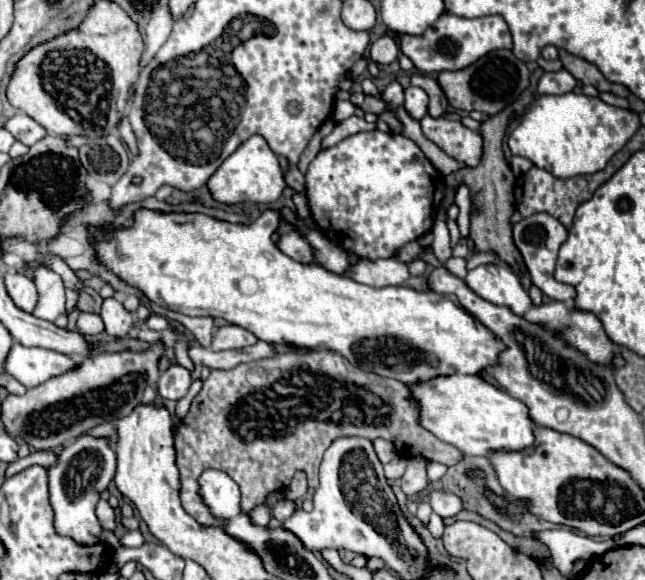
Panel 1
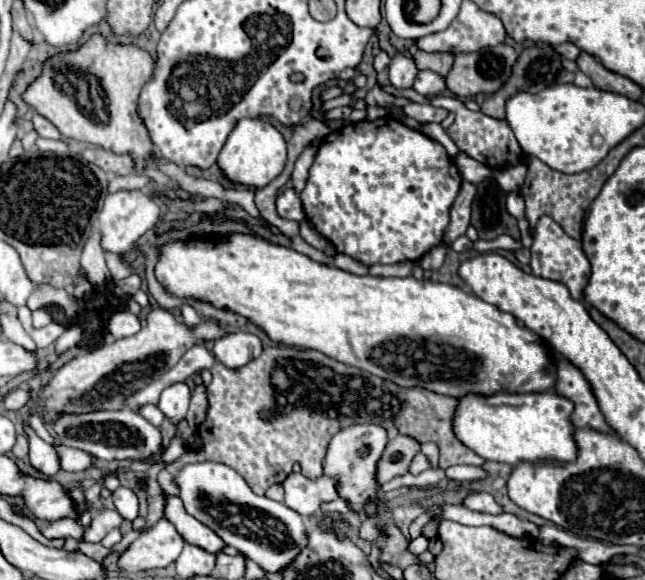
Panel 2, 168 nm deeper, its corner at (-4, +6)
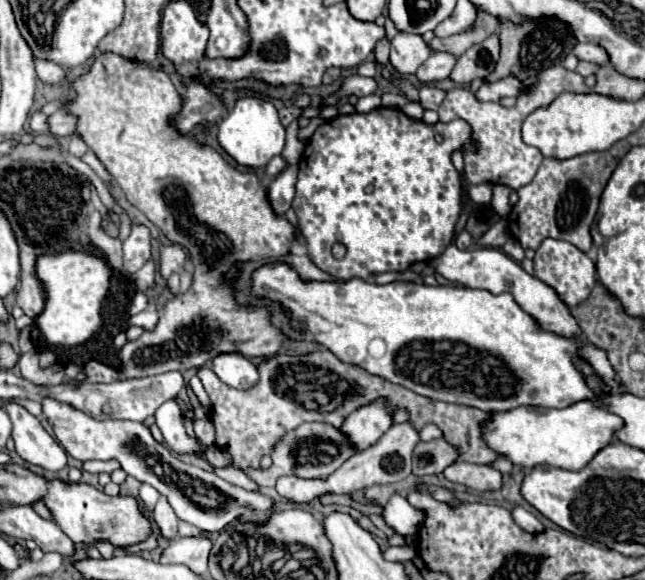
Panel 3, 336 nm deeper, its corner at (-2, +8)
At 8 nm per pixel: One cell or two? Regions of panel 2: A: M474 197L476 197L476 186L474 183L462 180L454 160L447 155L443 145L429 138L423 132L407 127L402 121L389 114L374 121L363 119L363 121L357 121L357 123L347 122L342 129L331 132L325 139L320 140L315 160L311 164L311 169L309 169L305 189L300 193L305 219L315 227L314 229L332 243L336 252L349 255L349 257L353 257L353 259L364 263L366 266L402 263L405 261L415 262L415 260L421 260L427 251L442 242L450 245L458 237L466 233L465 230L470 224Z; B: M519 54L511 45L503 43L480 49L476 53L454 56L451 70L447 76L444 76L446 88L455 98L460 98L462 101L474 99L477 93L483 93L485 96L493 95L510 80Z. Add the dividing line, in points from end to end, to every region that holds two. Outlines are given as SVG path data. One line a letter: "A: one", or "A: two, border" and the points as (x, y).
A: two, border (462, 180), (449, 208), (449, 220), (444, 228), (442, 241)
B: one

